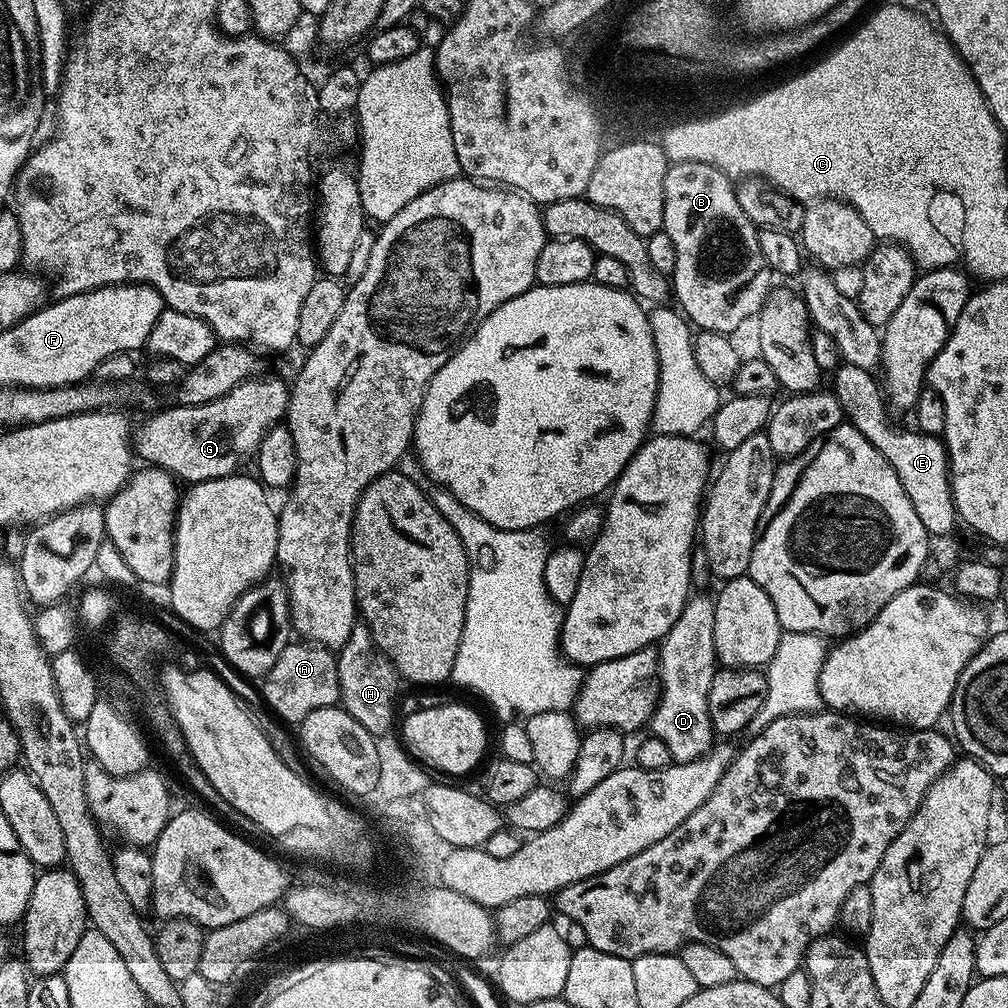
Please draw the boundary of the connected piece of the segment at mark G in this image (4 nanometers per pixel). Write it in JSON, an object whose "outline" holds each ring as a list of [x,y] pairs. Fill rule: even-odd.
{"outline":[[[262,376],[243,380],[222,398],[205,404],[177,403],[176,408],[154,413],[135,429],[135,455],[141,456],[145,465],[166,470],[185,485],[233,475],[247,456],[255,457],[268,429],[281,423],[288,410],[289,385],[276,376]]]}

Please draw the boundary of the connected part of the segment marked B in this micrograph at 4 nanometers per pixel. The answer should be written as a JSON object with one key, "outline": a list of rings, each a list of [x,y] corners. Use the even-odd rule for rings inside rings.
{"outline":[[[687,160],[681,164],[673,163],[666,174],[666,182],[664,183],[664,227],[662,229],[666,234],[670,234],[670,238],[674,241],[674,250],[678,250],[678,262],[674,265],[674,270],[670,277],[670,288],[674,293],[675,303],[678,305],[679,311],[697,329],[706,332],[722,332],[729,334],[736,326],[751,316],[758,316],[760,308],[767,299],[770,289],[773,287],[774,273],[768,267],[766,258],[762,258],[762,246],[758,246],[758,228],[752,223],[750,218],[746,218],[746,210],[742,210],[742,206],[738,206],[738,198],[736,197],[736,189],[733,181],[722,170],[718,170],[714,166],[710,166],[706,162],[694,162]]]}

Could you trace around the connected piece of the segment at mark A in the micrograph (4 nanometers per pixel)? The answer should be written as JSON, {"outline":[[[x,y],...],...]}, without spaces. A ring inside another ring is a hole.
{"outline":[[[289,642],[282,654],[278,654],[278,662],[274,662],[274,666],[270,666],[270,670],[262,677],[262,700],[272,707],[269,708],[271,715],[285,725],[292,726],[299,725],[306,714],[314,714],[314,710],[337,707],[340,687],[336,652],[331,648],[323,648],[321,644]]]}

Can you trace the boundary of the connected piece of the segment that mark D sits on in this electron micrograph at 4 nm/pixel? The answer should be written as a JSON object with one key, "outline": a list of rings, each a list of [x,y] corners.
{"outline":[[[692,594],[688,604],[682,610],[678,622],[667,632],[658,644],[660,657],[660,700],[650,721],[651,735],[666,742],[666,750],[670,750],[673,761],[678,764],[694,762],[699,756],[707,756],[714,746],[714,733],[710,714],[708,713],[708,695],[710,682],[714,682],[714,674],[718,670],[716,651],[714,650],[714,600],[708,594]]]}

